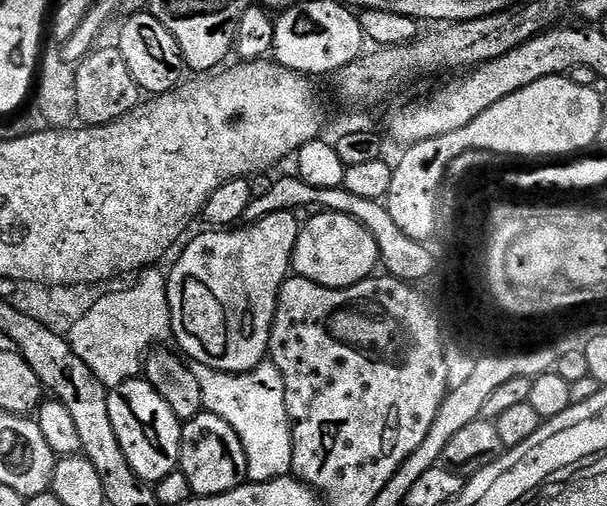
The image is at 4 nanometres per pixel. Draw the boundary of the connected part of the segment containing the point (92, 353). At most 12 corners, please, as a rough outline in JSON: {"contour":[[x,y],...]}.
{"contour":[[153,266],[67,329],[109,390],[172,336],[168,278]]}

